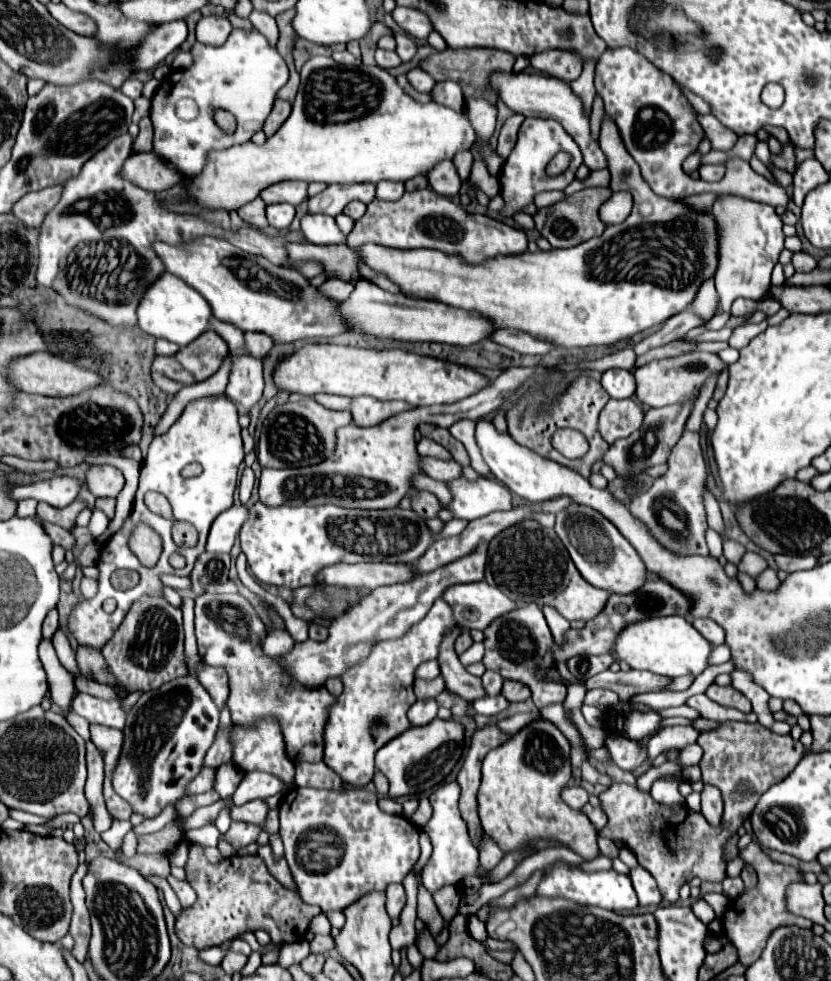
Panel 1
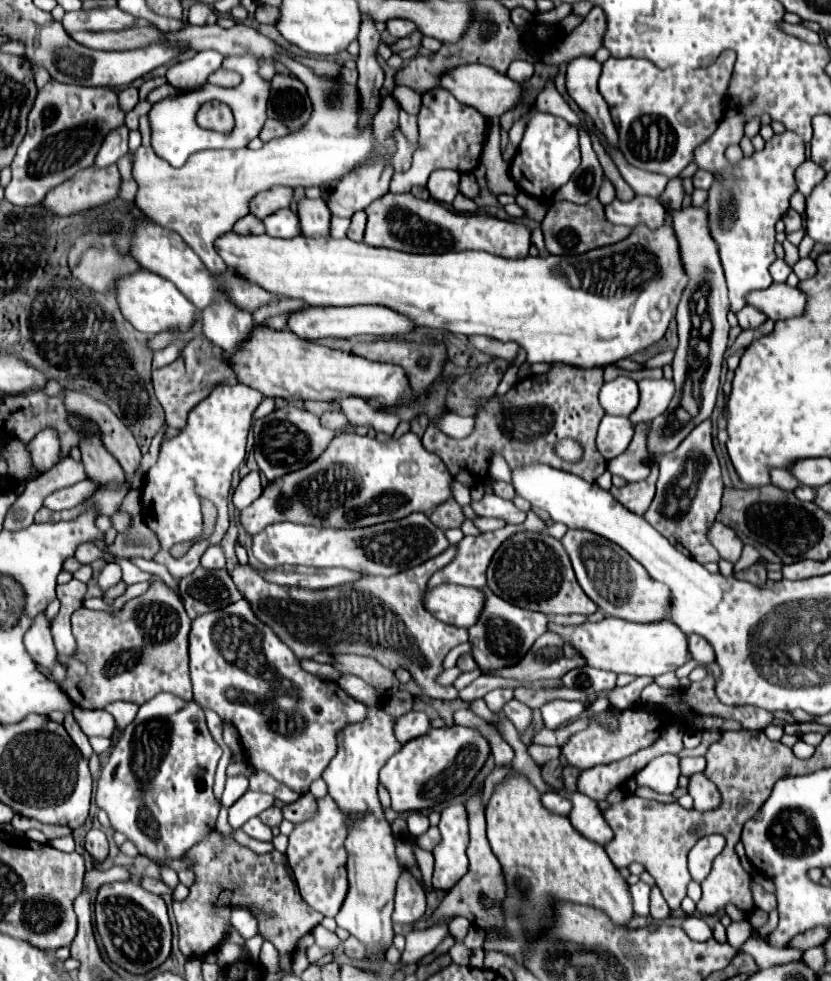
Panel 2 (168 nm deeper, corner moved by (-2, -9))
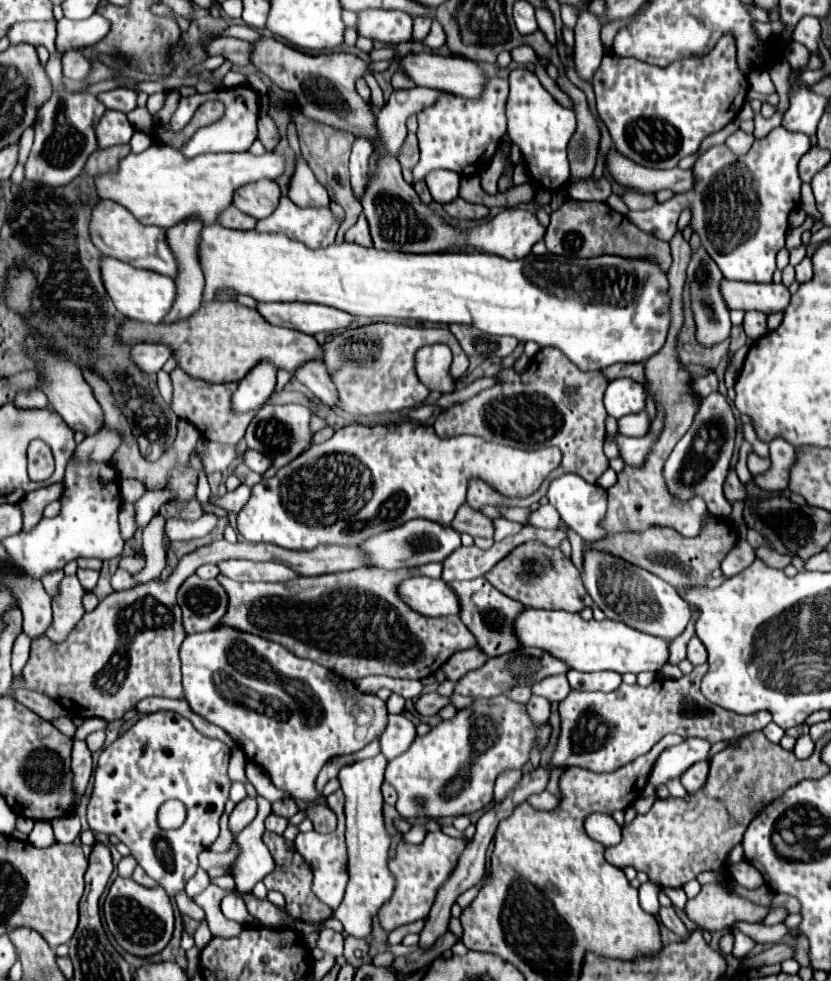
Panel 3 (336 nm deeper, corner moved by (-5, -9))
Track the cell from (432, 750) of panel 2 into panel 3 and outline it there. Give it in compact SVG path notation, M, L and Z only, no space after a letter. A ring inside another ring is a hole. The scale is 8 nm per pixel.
M505 695L491 699L475 699L469 709L459 711L451 721L441 721L427 735L421 735L413 741L413 745L399 757L387 763L385 781L397 791L397 811L403 819L427 817L457 817L459 813L469 815L473 811L483 809L493 799L493 783L497 775L505 769L521 769L523 763L529 761L529 751L533 741L539 741L539 747L545 747L549 739L551 727L543 725L543 729L533 729L531 719L527 719L525 705L519 705Z

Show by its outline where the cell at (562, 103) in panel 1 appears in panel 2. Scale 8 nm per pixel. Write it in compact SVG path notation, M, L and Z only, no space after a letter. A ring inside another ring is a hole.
M460 65L460 69L452 69L448 77L440 77L440 87L450 91L460 103L476 107L486 117L500 117L520 101L520 85L486 65Z

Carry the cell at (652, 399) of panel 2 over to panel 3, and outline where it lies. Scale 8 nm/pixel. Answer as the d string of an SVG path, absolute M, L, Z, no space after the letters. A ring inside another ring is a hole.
M643 409L643 411L639 411L639 413L633 413L633 415L627 415L627 417L621 417L617 423L619 423L621 435L641 437L641 435L645 435L645 433L649 431L651 419L649 419L647 409Z

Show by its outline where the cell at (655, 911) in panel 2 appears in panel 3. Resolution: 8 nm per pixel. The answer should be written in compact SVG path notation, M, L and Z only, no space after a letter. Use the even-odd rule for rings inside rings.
M661 907L661 909L659 909L659 919L661 919L661 923L663 923L667 929L671 929L673 933L677 933L679 937L687 937L687 935L689 935L689 931L687 931L685 925L681 923L681 919L675 915L675 909L673 909L673 907Z

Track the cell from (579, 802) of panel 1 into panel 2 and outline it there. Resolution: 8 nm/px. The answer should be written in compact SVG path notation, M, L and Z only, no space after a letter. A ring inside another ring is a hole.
M542 793L542 799L540 801L542 801L542 805L546 809L550 809L550 811L554 811L558 815L568 815L570 809L572 809L572 803L568 799L556 795L556 793Z

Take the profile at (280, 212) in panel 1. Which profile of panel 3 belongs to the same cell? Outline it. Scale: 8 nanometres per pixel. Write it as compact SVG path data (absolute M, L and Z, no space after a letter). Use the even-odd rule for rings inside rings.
M285 195L281 197L275 213L257 223L257 231L261 233L283 233L289 239L309 245L311 249L331 245L337 229L339 225L329 209L303 209Z

